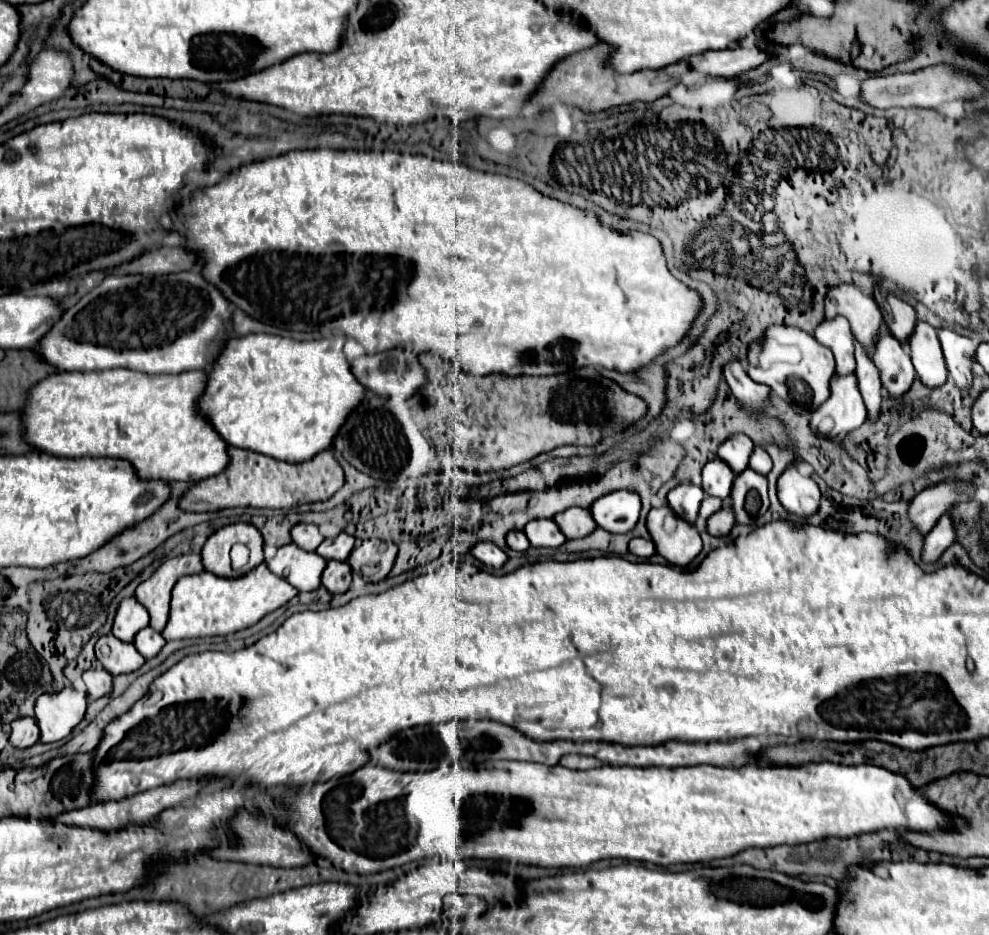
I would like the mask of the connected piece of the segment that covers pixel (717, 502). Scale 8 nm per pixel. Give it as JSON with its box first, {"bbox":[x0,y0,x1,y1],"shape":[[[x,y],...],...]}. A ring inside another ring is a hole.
{"bbox":[700,497,724,521],"shape":[[[704,497],[704,501],[702,501],[702,507],[700,507],[700,517],[706,521],[710,515],[714,515],[716,511],[720,511],[722,509],[722,505],[724,505],[724,501],[722,499],[716,499],[716,497]]]}

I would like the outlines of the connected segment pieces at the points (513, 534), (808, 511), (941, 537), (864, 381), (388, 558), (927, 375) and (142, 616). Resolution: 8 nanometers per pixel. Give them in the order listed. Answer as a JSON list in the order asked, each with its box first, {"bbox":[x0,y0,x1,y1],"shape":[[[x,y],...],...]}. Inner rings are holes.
[{"bbox":[506,531,530,553],"shape":[[[510,531],[506,535],[506,541],[508,541],[508,547],[510,549],[520,551],[520,553],[524,553],[528,549],[528,545],[530,545],[528,539],[526,539],[526,535],[524,535],[524,531]]]},{"bbox":[778,465,822,519],"shape":[[[790,465],[778,477],[778,499],[788,513],[808,519],[810,515],[818,513],[822,493],[812,477],[800,475],[798,469]]]},{"bbox":[924,513,956,561],"shape":[[[946,513],[938,519],[936,527],[926,535],[926,545],[924,545],[924,559],[926,561],[936,561],[952,543],[956,541],[956,527],[952,517]]]},{"bbox":[856,343,882,423],"shape":[[[856,343],[856,365],[858,365],[856,367],[858,389],[866,403],[868,419],[872,423],[876,423],[880,417],[880,405],[882,405],[882,393],[880,393],[882,383],[880,383],[880,375],[878,375],[874,361],[870,359],[870,355],[866,353],[866,349],[860,343]]]},{"bbox":[348,539,398,583],"shape":[[[366,539],[366,541],[362,541],[360,547],[356,547],[350,553],[348,565],[364,581],[378,583],[380,579],[384,579],[390,573],[392,565],[396,561],[396,553],[398,553],[398,547],[392,541]]]},{"bbox":[908,321,948,389],"shape":[[[918,321],[914,333],[908,339],[908,345],[920,381],[930,389],[944,385],[948,379],[948,371],[936,331],[928,323]]]},{"bbox":[112,597,148,643],"shape":[[[134,597],[124,599],[118,607],[116,619],[114,619],[114,627],[112,633],[122,639],[124,643],[132,643],[134,635],[148,627],[148,611],[144,605],[140,605]]]}]

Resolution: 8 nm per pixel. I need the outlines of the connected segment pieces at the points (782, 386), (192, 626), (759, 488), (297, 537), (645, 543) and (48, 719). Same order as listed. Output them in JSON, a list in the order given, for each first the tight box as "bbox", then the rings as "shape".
[{"bbox":[748,325,834,415],"shape":[[[780,325],[768,327],[766,337],[760,343],[760,347],[762,347],[762,351],[760,351],[758,365],[750,365],[748,375],[758,383],[768,385],[774,395],[786,397],[786,401],[792,405],[792,409],[796,413],[812,415],[830,397],[830,379],[834,377],[834,357],[830,353],[830,349],[820,345],[812,335],[808,335],[806,331],[800,331],[796,327],[780,327]]]},{"bbox":[162,563,298,641],"shape":[[[266,563],[258,565],[244,577],[236,577],[236,579],[224,579],[224,577],[216,577],[214,573],[202,571],[198,575],[184,577],[174,585],[170,619],[162,635],[166,641],[228,635],[256,625],[264,615],[288,603],[296,593],[298,589],[290,587],[290,583],[270,573]]]},{"bbox":[730,469,768,525],"shape":[[[752,469],[742,471],[734,479],[734,487],[730,493],[732,511],[738,523],[756,525],[756,521],[768,511],[768,481],[764,475],[758,475]]]},{"bbox":[292,523,322,551],"shape":[[[298,523],[294,529],[292,529],[292,541],[296,545],[300,545],[302,549],[306,551],[314,551],[322,541],[322,533],[318,531],[318,525],[306,525],[306,523]]]},{"bbox":[630,539,654,557],"shape":[[[632,539],[630,541],[630,553],[638,555],[638,557],[650,557],[654,553],[654,543],[652,539]]]},{"bbox":[36,687,86,743],"shape":[[[66,687],[54,695],[40,695],[36,701],[36,719],[40,727],[40,741],[54,743],[72,733],[84,719],[86,693]]]}]

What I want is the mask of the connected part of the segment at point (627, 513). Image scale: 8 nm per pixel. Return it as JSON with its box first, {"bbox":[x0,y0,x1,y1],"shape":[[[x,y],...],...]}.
{"bbox":[590,491,640,533],"shape":[[[612,491],[602,499],[596,499],[590,507],[592,519],[598,527],[610,533],[628,533],[640,515],[640,497],[632,491]]]}

